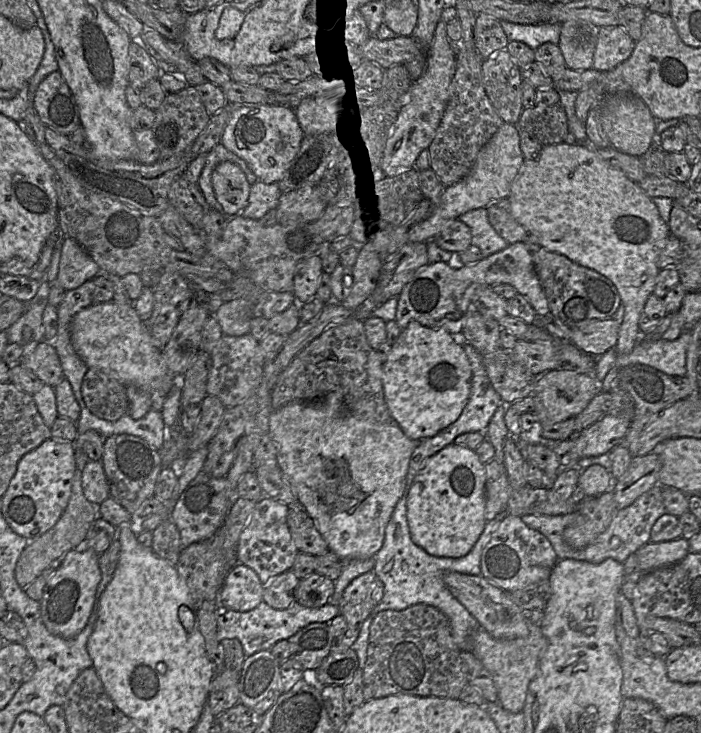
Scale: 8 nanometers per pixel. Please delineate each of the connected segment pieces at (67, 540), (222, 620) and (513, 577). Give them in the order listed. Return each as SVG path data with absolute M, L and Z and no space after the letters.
M76 469L68 505L56 524L38 538L29 539L28 544L21 552L15 567L15 579L20 587L28 587L54 560L62 558L70 550L86 544L87 533L100 516L98 514L99 504L91 503L84 495L83 470Z
M264 600L247 612L239 612L218 605L216 608L217 639L238 639L242 644L246 657L261 650L270 650L272 646L280 641L295 635L300 629L311 623L327 623L340 613L339 606L326 603L319 608L308 608L298 602L292 603L288 608L280 610L269 606Z
M508 515L482 551L480 575L496 587L514 592L548 580L558 560L552 544L542 533L528 527L521 517Z

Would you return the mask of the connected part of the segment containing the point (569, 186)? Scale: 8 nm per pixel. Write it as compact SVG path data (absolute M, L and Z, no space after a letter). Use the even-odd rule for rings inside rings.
M560 143L543 146L535 159L524 159L511 185L508 200L512 217L526 229L528 235L536 237L542 248L595 270L614 284L624 305L624 317L614 349L618 355L629 354L642 336L639 318L656 285L660 271L657 258L670 236L668 224L661 218L653 199L638 183L604 161L593 149L581 144Z

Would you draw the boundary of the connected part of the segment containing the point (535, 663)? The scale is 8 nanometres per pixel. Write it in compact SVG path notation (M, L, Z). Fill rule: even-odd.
M528 619L529 634L525 638L496 639L483 628L473 637L472 653L491 674L498 691L498 703L511 713L523 712L528 687L538 673L539 661L546 650L547 639L537 619Z

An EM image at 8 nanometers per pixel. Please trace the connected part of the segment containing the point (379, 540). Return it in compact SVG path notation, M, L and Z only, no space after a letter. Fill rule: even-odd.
M329 392L318 400L291 402L277 410L273 410L269 417L269 435L276 448L279 468L293 488L298 502L314 521L316 529L328 546L328 550L335 553L340 559L364 560L374 558L374 555L380 550L383 544L385 529L393 510L403 495L411 455L416 447L416 443L420 441L409 439L396 423L381 424L355 418L343 406L341 394L334 392Z

